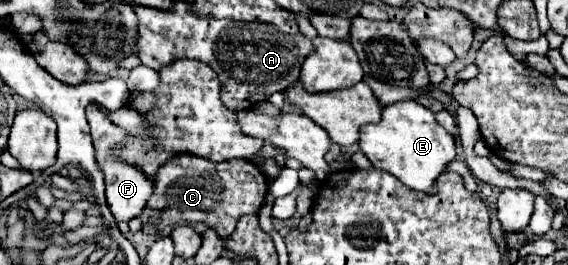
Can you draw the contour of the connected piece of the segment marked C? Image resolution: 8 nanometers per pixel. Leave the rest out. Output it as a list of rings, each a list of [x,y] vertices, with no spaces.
[[[175,154],[157,170],[155,192],[139,216],[143,222],[141,232],[145,236],[159,236],[165,226],[203,222],[221,238],[229,238],[241,216],[257,214],[265,200],[267,182],[261,168],[243,158],[209,162],[191,154]]]

